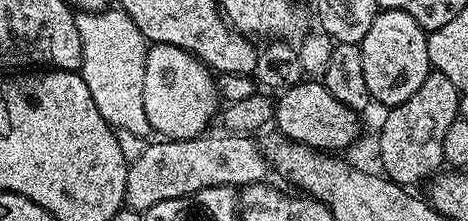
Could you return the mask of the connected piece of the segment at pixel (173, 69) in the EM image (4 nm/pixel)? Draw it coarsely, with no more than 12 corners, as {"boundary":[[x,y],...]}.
{"boundary":[[152,44],[145,115],[160,138],[208,132],[221,98],[198,57]]}

